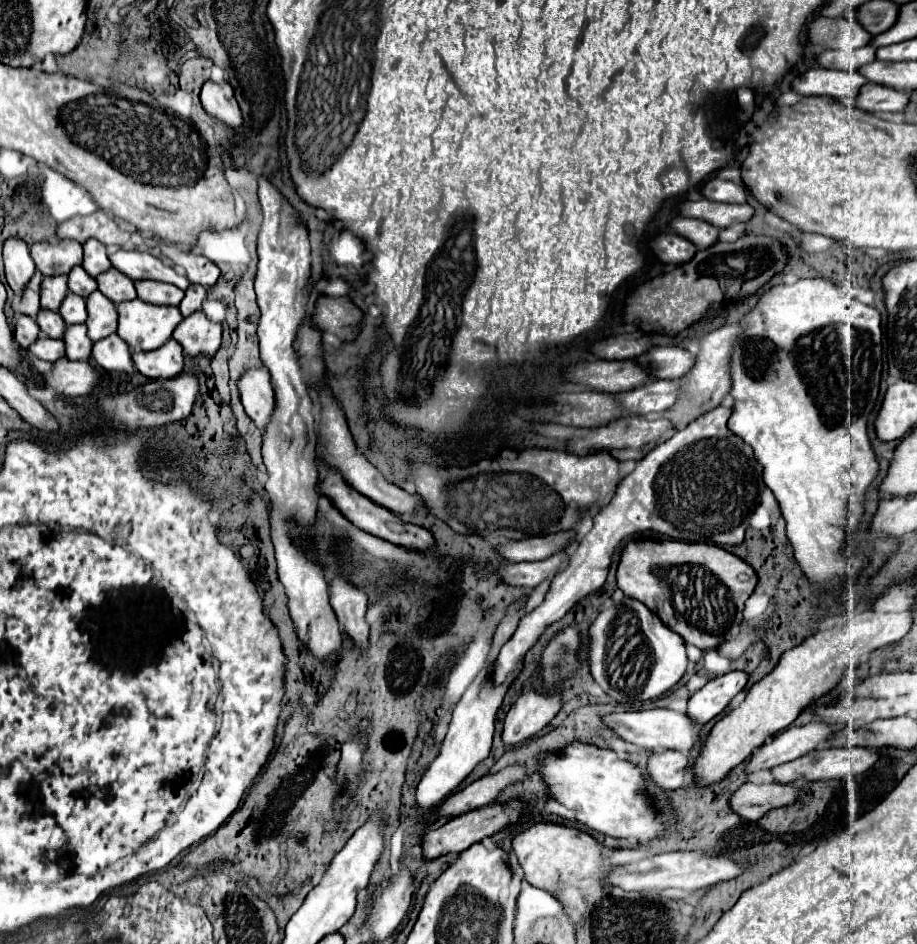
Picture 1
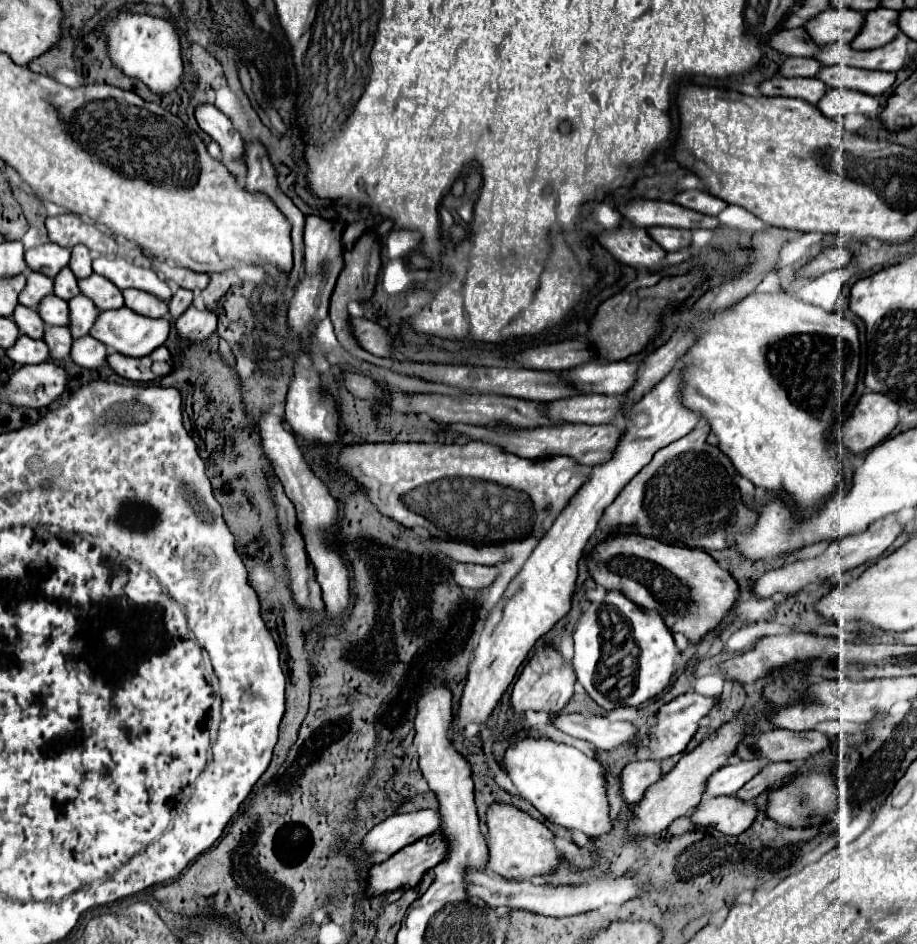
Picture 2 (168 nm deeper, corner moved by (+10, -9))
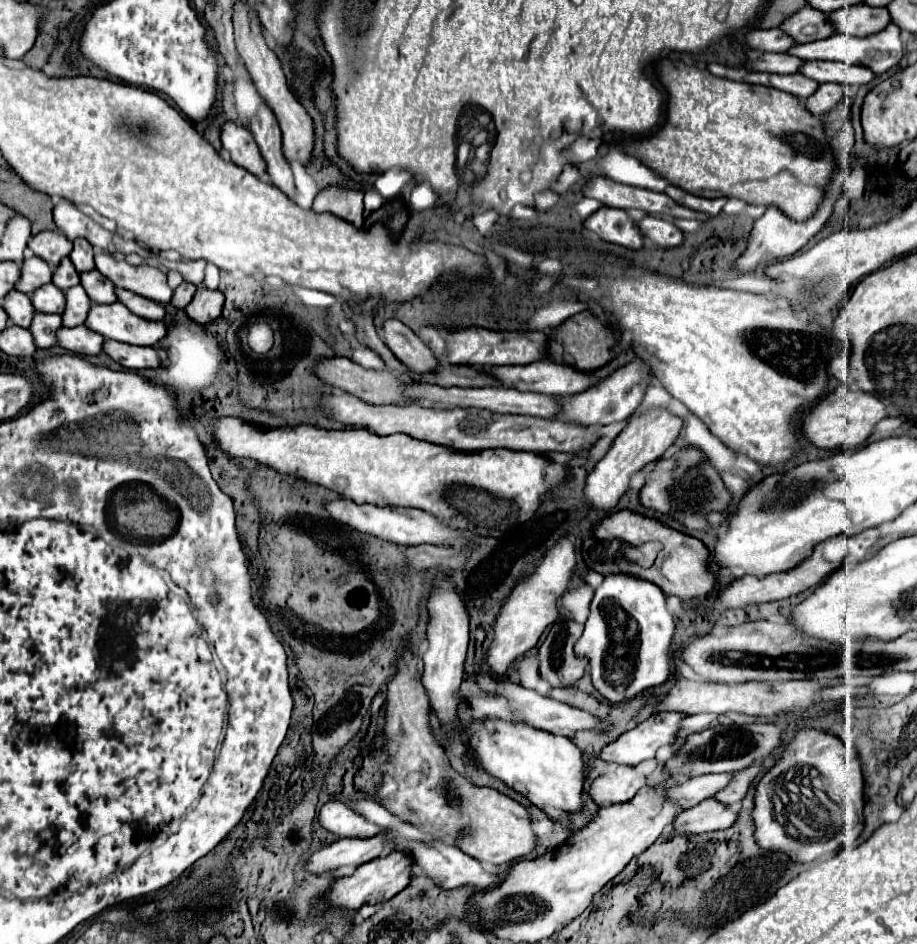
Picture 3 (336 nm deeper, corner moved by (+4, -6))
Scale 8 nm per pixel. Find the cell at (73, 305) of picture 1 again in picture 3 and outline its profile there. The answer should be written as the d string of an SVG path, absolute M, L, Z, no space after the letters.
M45 284L45 288L39 288L37 292L33 292L31 300L37 312L43 312L43 314L63 314L65 312L65 294L53 284Z

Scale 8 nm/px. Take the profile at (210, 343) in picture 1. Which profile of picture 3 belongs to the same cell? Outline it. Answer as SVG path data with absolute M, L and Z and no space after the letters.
M197 290L191 304L185 308L187 316L197 324L209 324L221 316L223 294L219 290Z

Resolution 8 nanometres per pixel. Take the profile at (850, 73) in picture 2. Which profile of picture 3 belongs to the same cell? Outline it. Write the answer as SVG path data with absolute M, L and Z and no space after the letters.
M805 62L801 74L817 80L819 84L825 82L839 82L845 86L861 86L875 80L875 74L865 66L849 66L845 62Z

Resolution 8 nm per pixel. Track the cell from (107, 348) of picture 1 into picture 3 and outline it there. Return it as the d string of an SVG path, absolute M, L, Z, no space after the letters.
M87 326L59 328L57 338L65 350L77 356L97 356L103 350L103 340L105 340L103 336L89 330Z

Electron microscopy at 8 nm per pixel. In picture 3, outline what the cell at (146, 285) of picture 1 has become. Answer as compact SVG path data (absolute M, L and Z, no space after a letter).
M117 288L115 294L117 294L119 302L125 304L137 316L145 316L149 320L163 320L163 316L165 316L165 306L159 302L153 302L149 298L143 298L143 296L133 294L129 290L123 290L123 288Z

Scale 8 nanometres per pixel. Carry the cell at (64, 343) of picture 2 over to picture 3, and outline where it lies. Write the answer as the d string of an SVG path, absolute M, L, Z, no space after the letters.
M35 314L31 324L31 334L35 336L37 348L51 348L57 344L57 330L61 328L61 316L57 314Z

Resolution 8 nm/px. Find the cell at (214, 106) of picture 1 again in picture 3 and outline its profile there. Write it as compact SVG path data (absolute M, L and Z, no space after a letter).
M225 122L221 126L221 142L229 152L231 162L259 176L265 172L265 162L257 152L257 144L253 144L253 136L247 128L237 126L235 122Z

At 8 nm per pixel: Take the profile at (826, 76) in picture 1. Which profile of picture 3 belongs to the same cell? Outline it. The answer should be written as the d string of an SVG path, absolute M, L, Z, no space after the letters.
M755 72L755 78L751 80L753 84L761 84L761 86L771 86L771 88L777 88L777 90L783 90L783 92L789 92L801 100L809 98L817 88L819 84L803 74L765 74L765 72Z

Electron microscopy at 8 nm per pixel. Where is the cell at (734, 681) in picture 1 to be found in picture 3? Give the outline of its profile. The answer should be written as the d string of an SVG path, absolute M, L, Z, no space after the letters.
M657 712L637 728L621 734L613 744L605 746L601 758L605 762L629 766L651 760L655 758L657 748L675 742L683 718L687 718L683 712Z

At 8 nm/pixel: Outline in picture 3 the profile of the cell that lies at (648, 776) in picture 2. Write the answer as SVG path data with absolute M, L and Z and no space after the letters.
M613 766L605 774L601 774L593 784L591 784L591 798L599 804L615 804L615 802L629 802L639 788L647 784L647 778L637 772L635 766Z

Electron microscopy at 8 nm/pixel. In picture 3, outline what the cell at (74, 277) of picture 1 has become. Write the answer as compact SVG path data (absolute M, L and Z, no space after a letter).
M69 258L61 260L59 268L55 270L53 274L53 284L59 288L59 290L69 290L71 286L77 286L79 284L79 272L73 268L73 262Z

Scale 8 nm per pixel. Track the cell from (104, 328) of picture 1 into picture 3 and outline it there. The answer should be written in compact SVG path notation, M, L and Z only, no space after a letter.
M73 286L65 292L65 298L67 298L67 306L65 306L65 312L63 312L63 326L67 328L75 328L75 326L81 326L91 310L91 300L89 296L83 292L81 286Z

